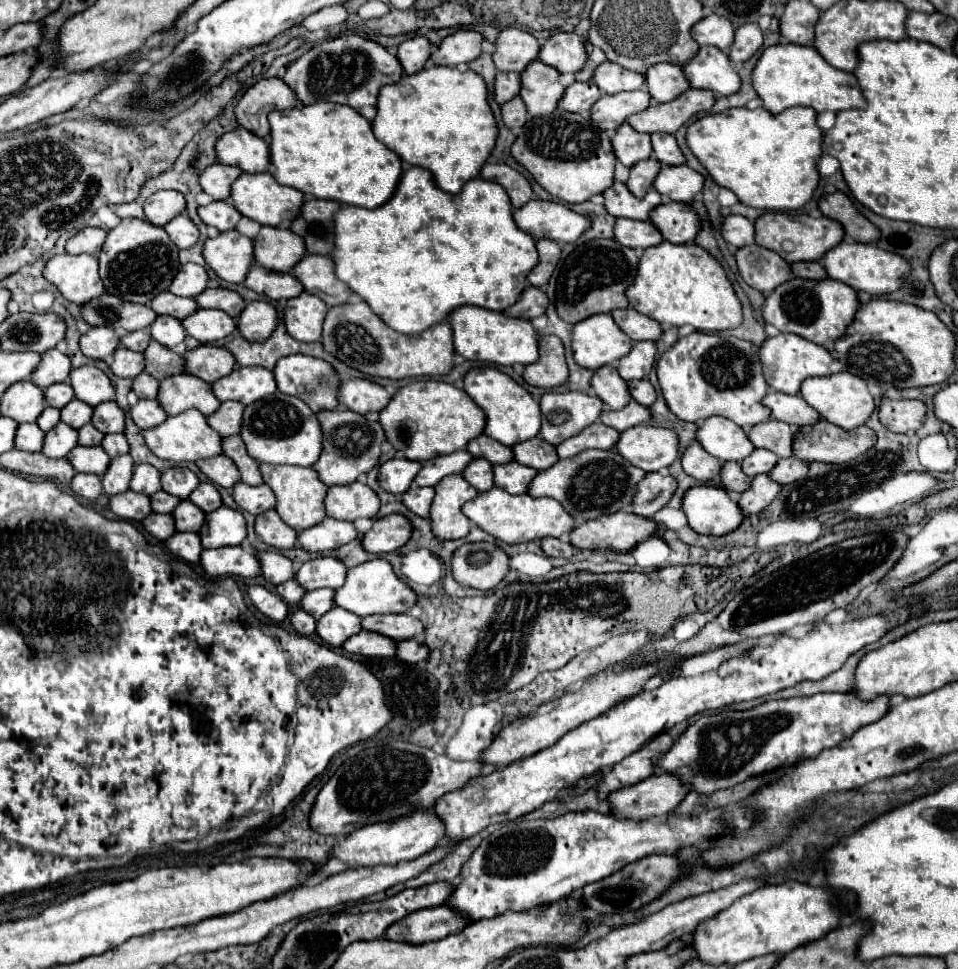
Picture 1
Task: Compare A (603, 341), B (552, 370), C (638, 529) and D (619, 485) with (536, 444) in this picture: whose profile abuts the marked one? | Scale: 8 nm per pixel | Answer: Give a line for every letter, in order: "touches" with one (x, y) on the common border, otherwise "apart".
A: apart
B: apart
C: apart
D: touches (549, 466)

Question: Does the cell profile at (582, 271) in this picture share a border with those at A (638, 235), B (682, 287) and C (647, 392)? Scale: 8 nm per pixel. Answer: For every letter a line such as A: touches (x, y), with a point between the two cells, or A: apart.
A: touches (624, 245)
B: touches (633, 280)
C: apart

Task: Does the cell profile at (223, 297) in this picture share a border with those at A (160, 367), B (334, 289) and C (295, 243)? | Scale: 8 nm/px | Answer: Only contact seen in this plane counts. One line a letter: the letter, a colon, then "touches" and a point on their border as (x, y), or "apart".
A: apart
B: apart
C: apart

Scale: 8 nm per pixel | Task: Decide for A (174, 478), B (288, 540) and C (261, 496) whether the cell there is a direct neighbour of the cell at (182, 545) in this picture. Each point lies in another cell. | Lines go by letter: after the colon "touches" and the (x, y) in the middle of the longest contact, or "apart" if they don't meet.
A: apart
B: apart
C: apart

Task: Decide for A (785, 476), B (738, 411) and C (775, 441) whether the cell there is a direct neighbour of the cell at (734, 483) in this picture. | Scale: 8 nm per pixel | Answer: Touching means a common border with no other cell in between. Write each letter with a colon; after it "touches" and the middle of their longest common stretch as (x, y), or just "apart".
A: apart
B: apart
C: apart

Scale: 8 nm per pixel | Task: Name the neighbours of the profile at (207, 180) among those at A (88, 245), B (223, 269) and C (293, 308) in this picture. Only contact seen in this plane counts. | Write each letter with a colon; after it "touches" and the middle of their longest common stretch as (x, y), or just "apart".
A: apart
B: apart
C: apart

